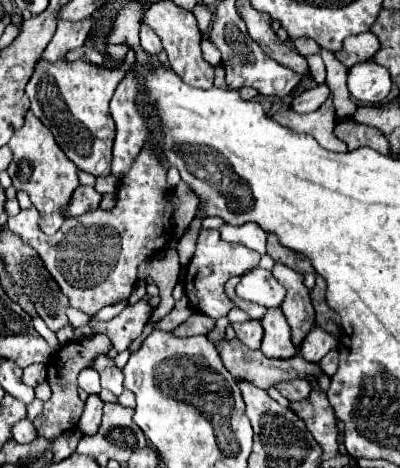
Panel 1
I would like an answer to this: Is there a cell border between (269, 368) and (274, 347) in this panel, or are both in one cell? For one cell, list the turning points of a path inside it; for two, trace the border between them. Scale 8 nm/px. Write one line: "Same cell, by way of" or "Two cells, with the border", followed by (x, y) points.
Two cells, with the border (260, 350), (262, 351), (262, 353), (264, 353), (264, 355), (266, 355), (266, 357), (271, 357), (277, 360), (290, 360), (292, 357), (298, 355)

